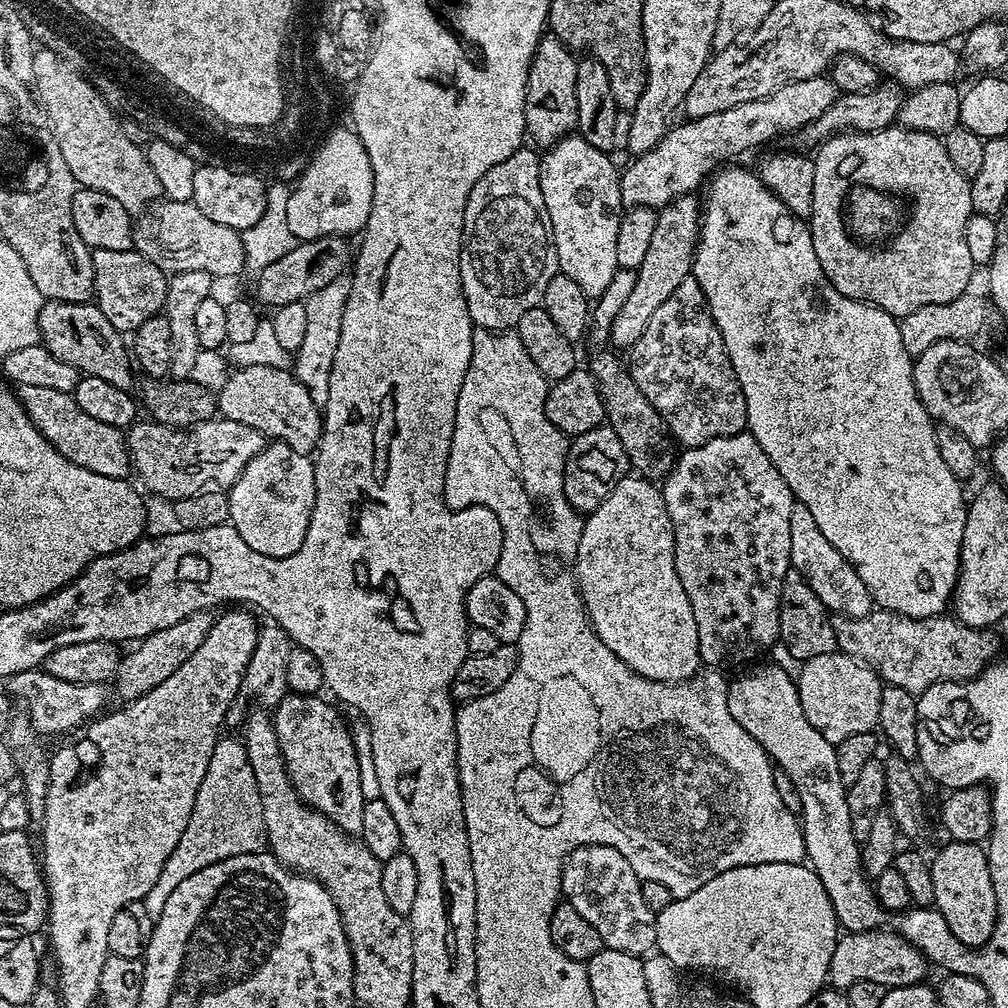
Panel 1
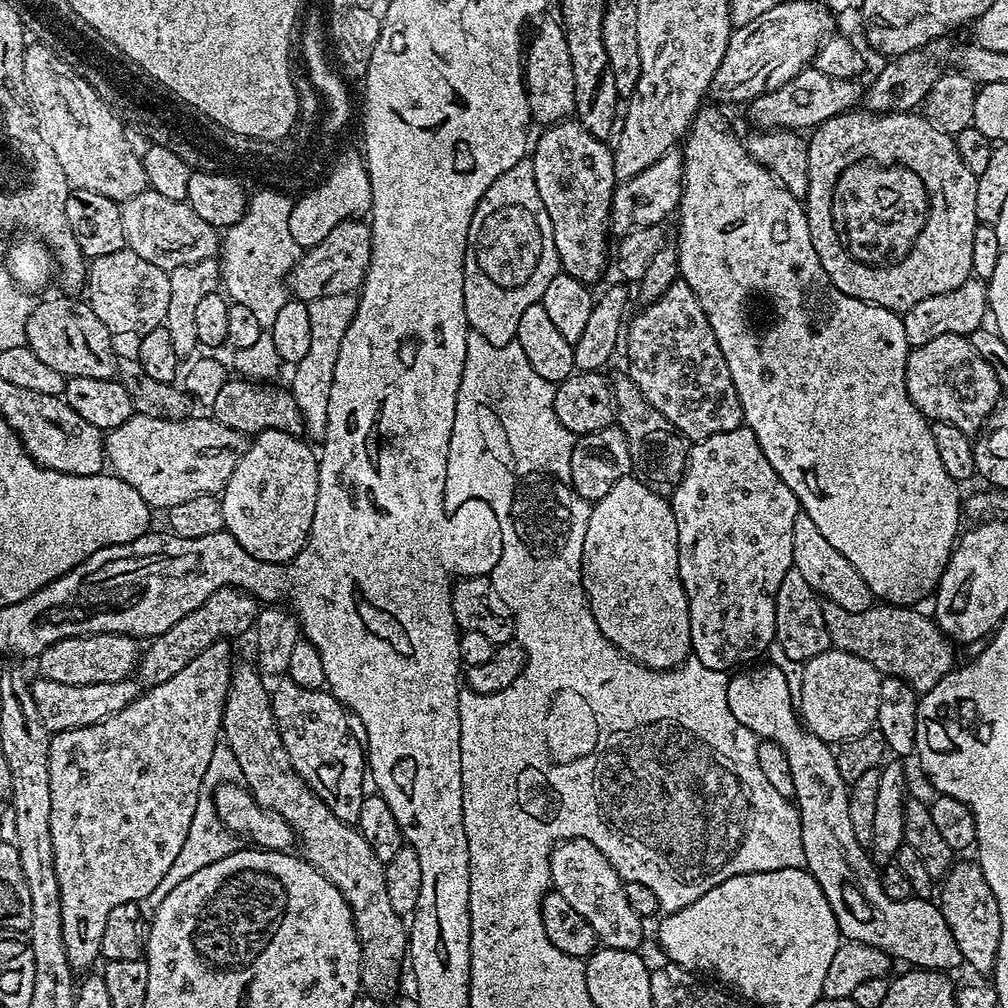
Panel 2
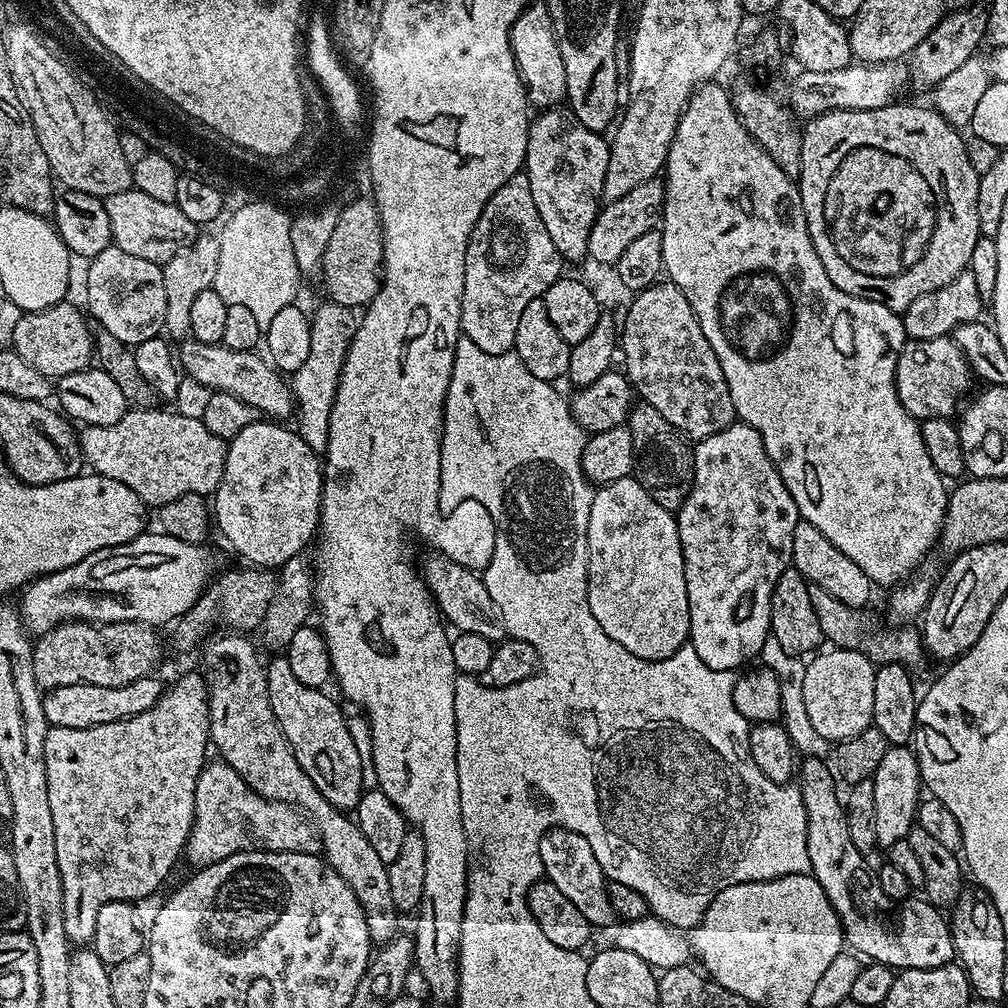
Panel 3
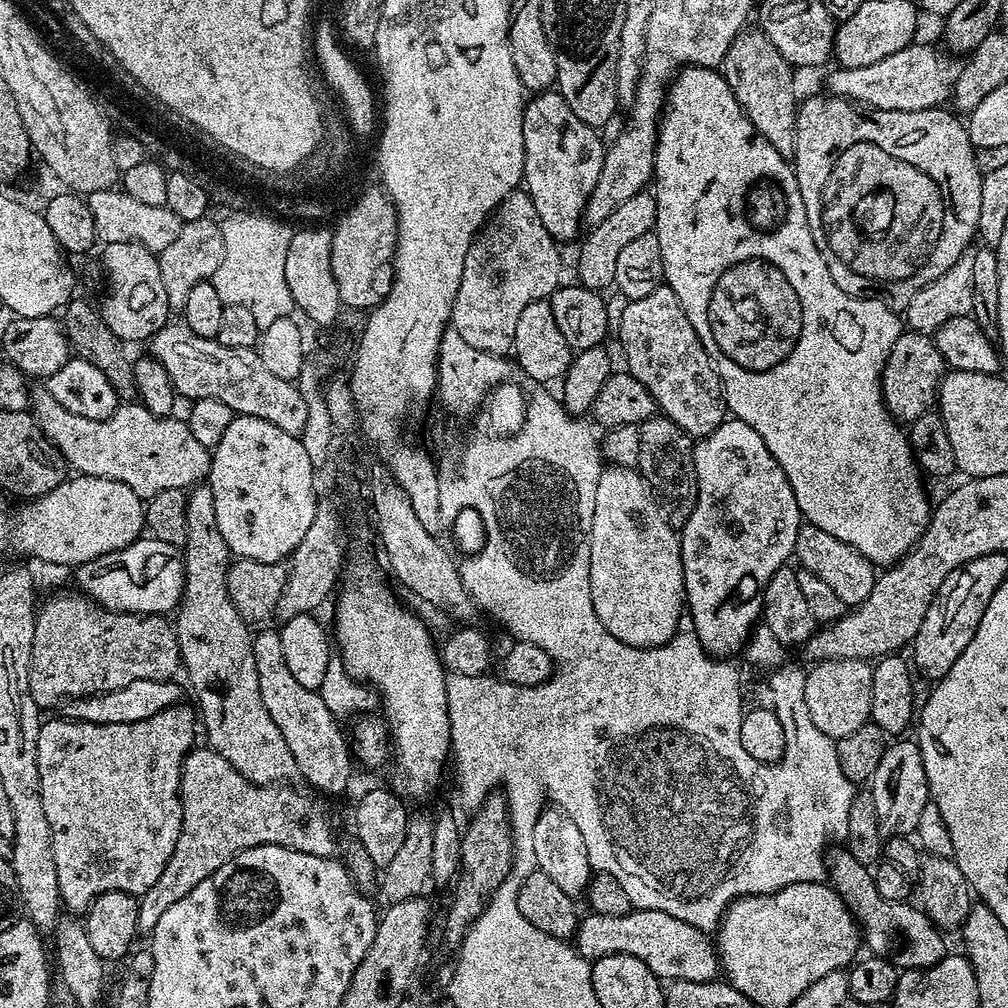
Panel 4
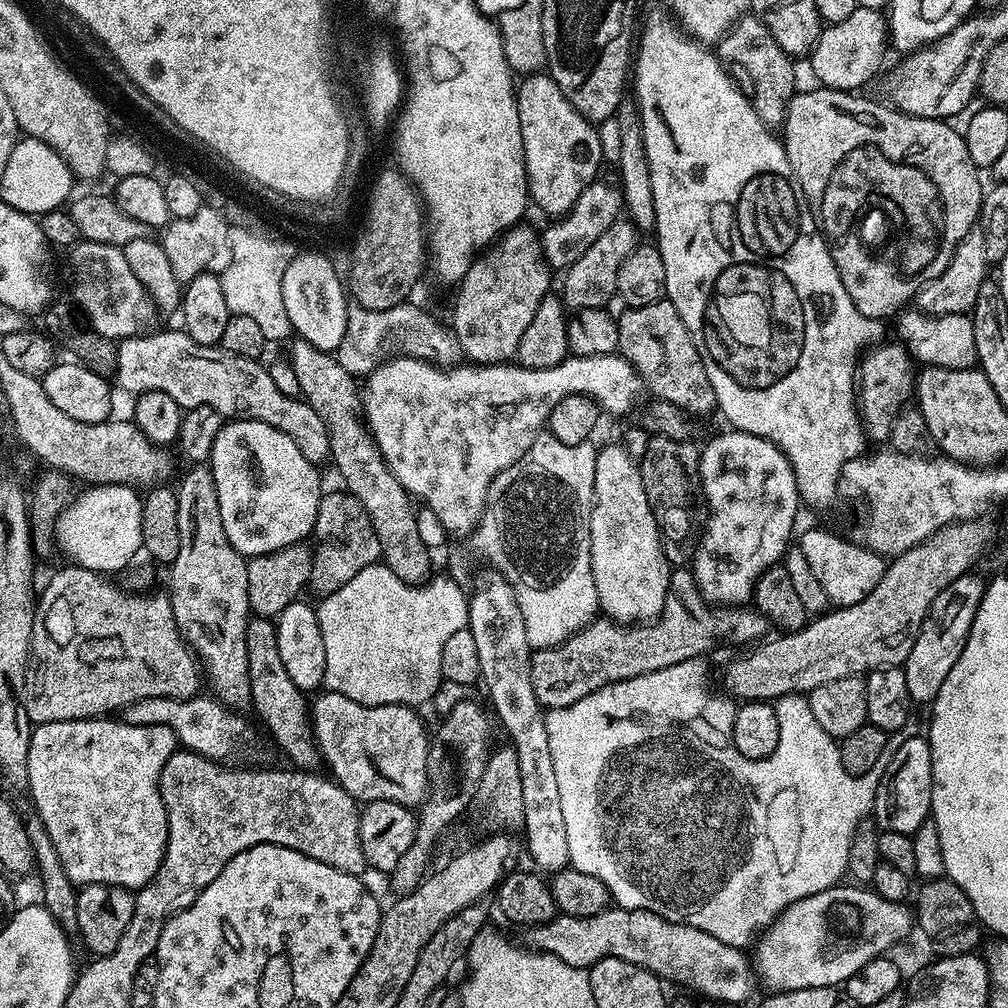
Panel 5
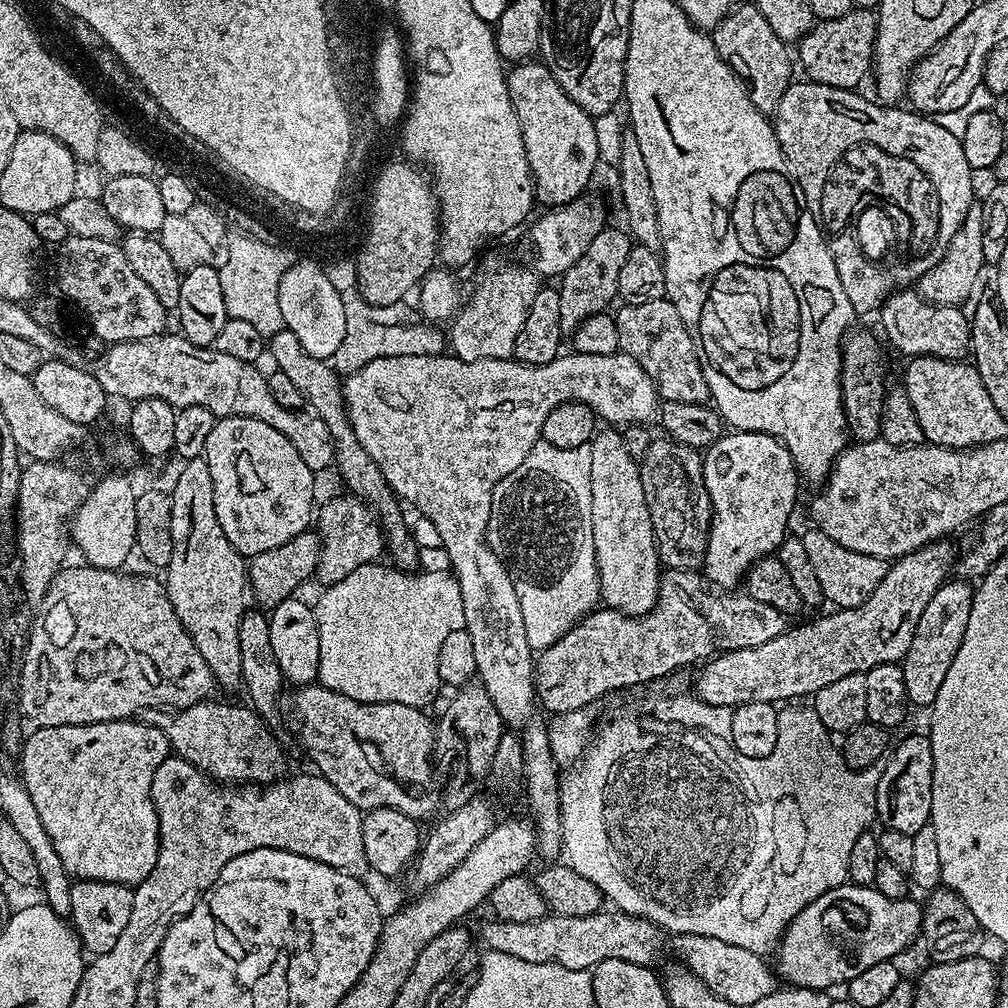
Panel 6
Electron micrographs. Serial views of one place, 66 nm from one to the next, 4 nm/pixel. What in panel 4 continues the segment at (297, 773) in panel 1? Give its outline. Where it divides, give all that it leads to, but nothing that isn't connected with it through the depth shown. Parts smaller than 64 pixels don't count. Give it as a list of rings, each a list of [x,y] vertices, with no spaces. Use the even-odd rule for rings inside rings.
[[[272,626],[261,627],[252,638],[254,666],[258,669],[258,690],[262,692],[262,703],[270,718],[274,718],[274,726],[282,730],[282,738],[286,738],[286,746],[290,746],[290,754],[294,754],[300,776],[308,779],[317,788],[317,793],[329,792],[336,796],[346,791],[352,780],[354,756],[349,741],[345,733],[344,736],[340,733],[336,725],[339,724],[337,717],[326,710],[326,702],[322,702],[320,693],[306,690],[306,686],[300,685],[292,677],[286,666],[280,633],[275,627],[268,627]]]

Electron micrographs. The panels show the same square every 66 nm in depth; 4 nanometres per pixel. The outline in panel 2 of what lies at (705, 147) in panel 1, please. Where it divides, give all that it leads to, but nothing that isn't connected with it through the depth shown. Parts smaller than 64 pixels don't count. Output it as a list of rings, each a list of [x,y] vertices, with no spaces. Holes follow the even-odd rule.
[[[809,66],[795,75],[790,82],[751,101],[752,120],[760,130],[812,130],[840,113],[851,111],[857,105],[855,103],[862,98],[862,88],[858,85],[856,80],[831,78],[814,66]],[[673,150],[658,158],[654,166],[646,166],[642,174],[634,174],[634,178],[619,181],[612,195],[611,235],[619,238],[639,228],[663,225],[664,219],[680,207],[683,178],[684,157],[679,151]]]

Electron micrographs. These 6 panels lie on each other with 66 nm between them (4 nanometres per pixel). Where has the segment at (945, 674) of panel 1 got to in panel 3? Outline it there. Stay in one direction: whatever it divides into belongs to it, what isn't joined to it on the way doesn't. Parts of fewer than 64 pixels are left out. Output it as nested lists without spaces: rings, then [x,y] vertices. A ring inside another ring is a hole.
[[[810,587],[810,603],[814,605],[814,614],[818,614],[818,626],[822,626],[822,634],[824,640],[829,645],[837,648],[849,648],[855,652],[860,652],[868,657],[873,664],[879,666],[882,664],[900,664],[903,668],[916,670],[923,660],[926,660],[926,649],[924,647],[924,637],[919,631],[916,632],[912,626],[892,626],[896,628],[872,628],[872,616],[868,610],[857,610],[848,608],[842,602],[838,602],[838,598],[834,598],[834,594],[826,594],[826,590],[821,588]]]

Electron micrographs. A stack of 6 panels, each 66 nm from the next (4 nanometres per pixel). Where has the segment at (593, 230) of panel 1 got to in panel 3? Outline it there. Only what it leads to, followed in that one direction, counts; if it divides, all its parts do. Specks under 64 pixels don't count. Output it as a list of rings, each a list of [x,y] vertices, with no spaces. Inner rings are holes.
[[[567,107],[545,108],[531,117],[523,171],[530,182],[530,194],[534,194],[534,206],[538,206],[542,226],[546,226],[546,234],[550,234],[550,239],[565,261],[588,256],[590,232],[596,221],[596,213],[602,207],[600,199],[606,182],[608,146],[601,133],[582,126],[582,122],[578,122],[578,118]]]

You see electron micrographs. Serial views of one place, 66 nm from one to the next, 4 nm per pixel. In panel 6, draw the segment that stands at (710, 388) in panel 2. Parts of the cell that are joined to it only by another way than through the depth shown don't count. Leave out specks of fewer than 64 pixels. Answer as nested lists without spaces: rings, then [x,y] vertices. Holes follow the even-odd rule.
[[[665,298],[641,304],[624,304],[614,312],[614,319],[618,326],[619,351],[634,358],[634,362],[638,362],[642,370],[646,370],[646,374],[656,385],[661,401],[709,403],[708,383],[706,374],[702,374],[696,343],[671,300]]]

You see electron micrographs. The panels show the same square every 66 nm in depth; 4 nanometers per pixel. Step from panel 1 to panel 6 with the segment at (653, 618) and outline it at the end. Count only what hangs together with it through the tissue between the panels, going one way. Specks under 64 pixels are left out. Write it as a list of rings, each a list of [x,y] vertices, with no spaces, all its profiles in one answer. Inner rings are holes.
[[[619,443],[609,448],[591,449],[590,494],[592,495],[592,529],[596,547],[596,573],[600,579],[600,599],[607,607],[624,616],[644,616],[656,605],[660,596],[662,565],[656,553],[656,535],[650,522],[650,512],[642,494],[642,478],[637,461]]]

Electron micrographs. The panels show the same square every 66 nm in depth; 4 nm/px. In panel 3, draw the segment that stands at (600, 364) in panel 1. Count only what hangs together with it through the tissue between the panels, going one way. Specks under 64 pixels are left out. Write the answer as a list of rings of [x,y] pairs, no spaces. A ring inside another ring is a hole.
[[[643,402],[633,403],[626,426],[634,442],[632,459],[635,479],[651,494],[654,502],[658,502],[658,506],[662,506],[667,512],[679,513],[684,499],[692,489],[693,445],[677,428],[670,426],[670,422],[666,422],[666,418],[662,418],[662,414],[654,410],[654,406]]]

